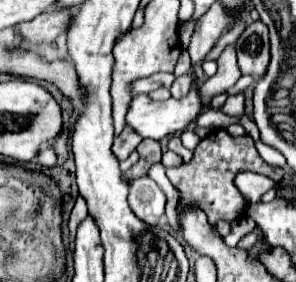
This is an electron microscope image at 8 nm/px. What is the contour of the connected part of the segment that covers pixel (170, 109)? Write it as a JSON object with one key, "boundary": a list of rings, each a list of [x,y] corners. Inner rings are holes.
{"boundary":[[[199,89],[197,91],[189,91],[189,95],[185,99],[167,99],[167,101],[153,101],[149,99],[147,95],[137,95],[131,99],[129,103],[129,109],[127,109],[127,115],[125,115],[125,125],[129,125],[135,133],[139,133],[141,137],[147,137],[147,139],[163,139],[167,135],[173,135],[173,133],[181,133],[191,121],[195,121],[195,117],[201,113],[201,109],[207,105],[211,109],[219,109],[223,103],[225,103],[225,95],[217,95],[213,97],[209,103],[203,103],[201,101],[201,95],[199,95]]]}

